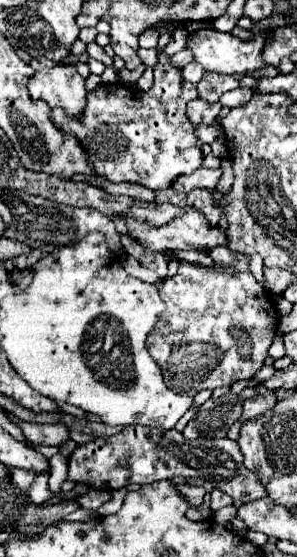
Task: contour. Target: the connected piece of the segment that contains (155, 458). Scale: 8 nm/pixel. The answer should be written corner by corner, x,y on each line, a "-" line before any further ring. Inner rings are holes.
124,427
112,437
98,437
90,443
78,445
68,459
68,479
86,483
104,491
122,489
128,485
146,485
172,477
200,477
208,479
216,489
238,501
264,499
266,487
258,483
258,475
244,465
240,447
232,439
184,439
176,429
154,431
150,427

